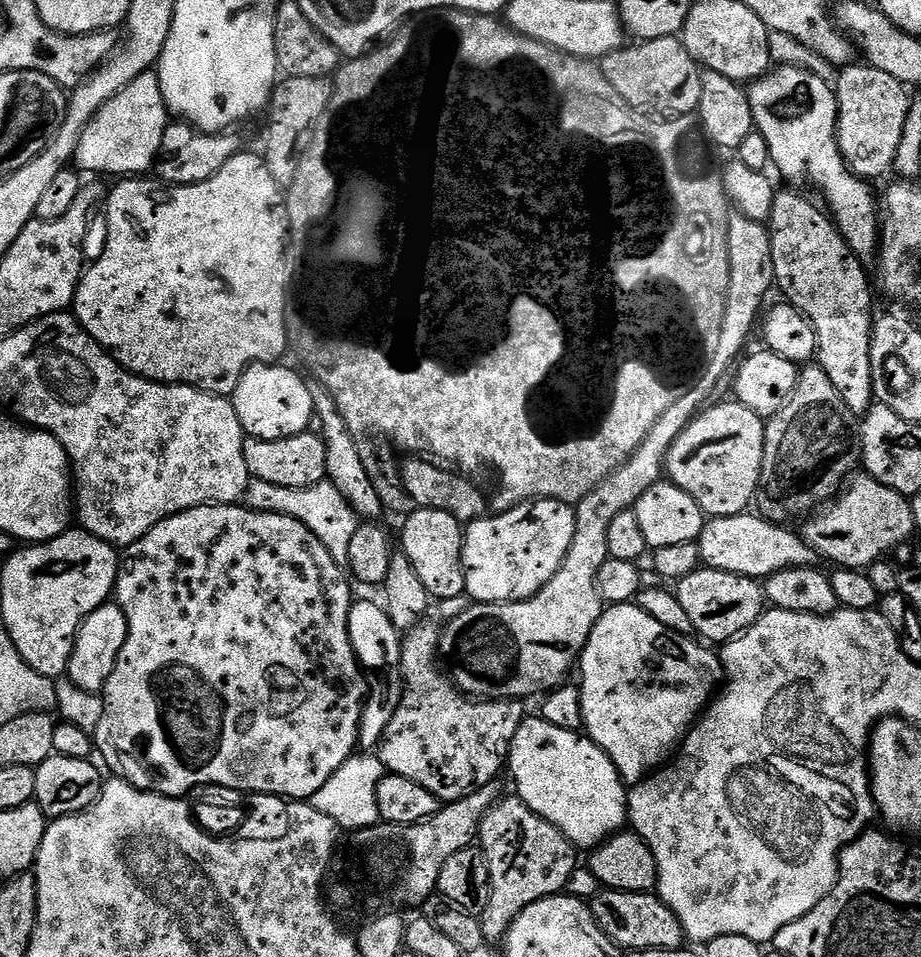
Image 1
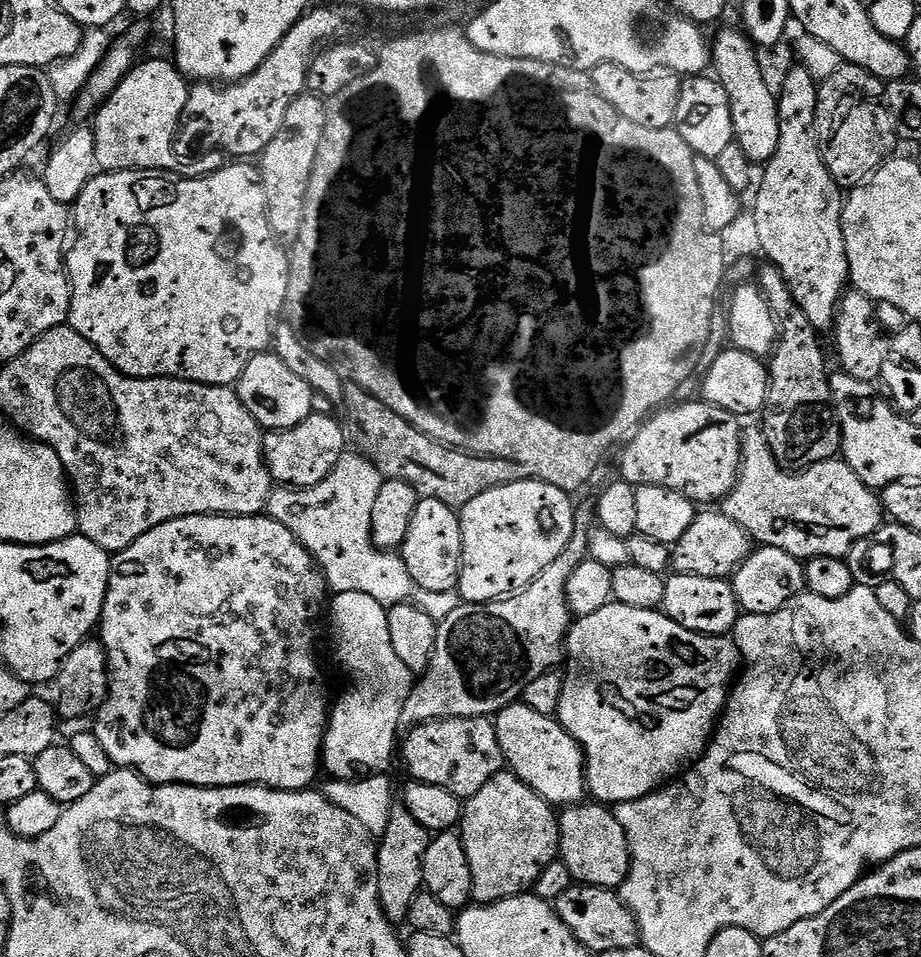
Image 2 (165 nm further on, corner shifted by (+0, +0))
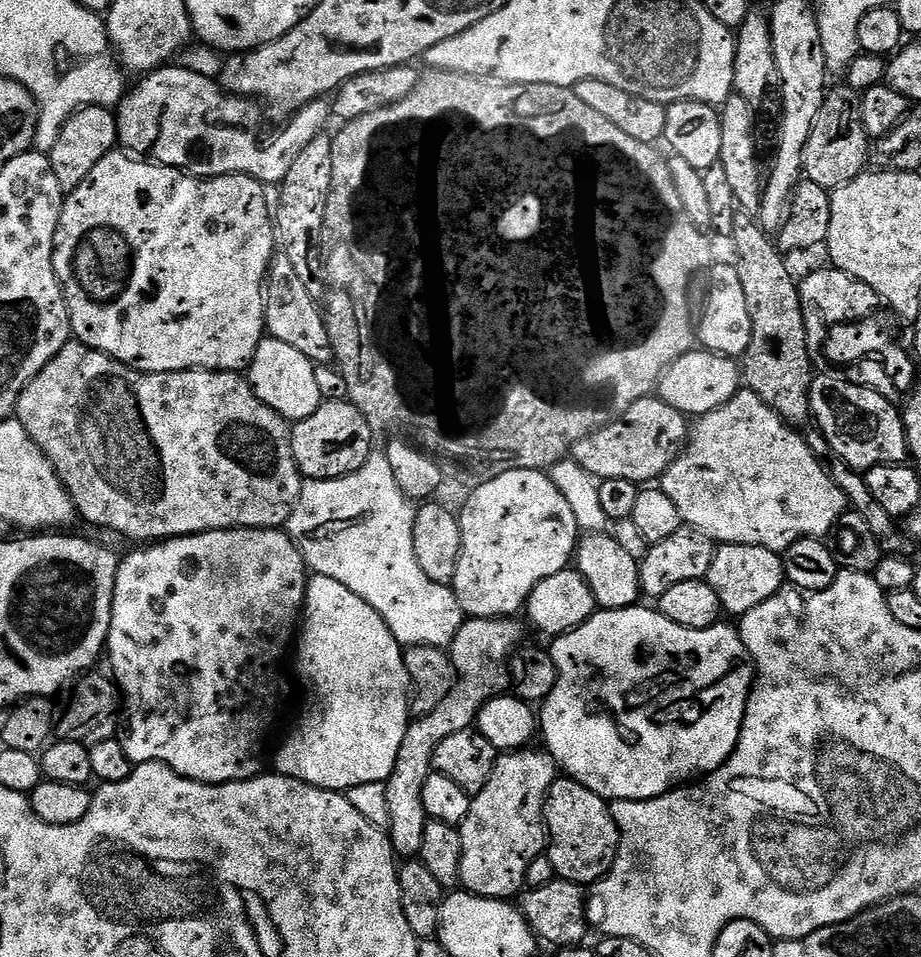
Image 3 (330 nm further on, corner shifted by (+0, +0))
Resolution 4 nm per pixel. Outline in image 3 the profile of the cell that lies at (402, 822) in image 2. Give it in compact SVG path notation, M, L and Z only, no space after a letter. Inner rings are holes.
M512 618L465 619L450 645L456 685L448 691L446 698L436 704L434 710L417 715L409 723L406 738L402 738L402 747L398 749L398 762L394 762L390 778L384 781L386 803L390 809L390 826L386 831L397 857L416 858L422 850L429 822L426 806L422 806L422 786L426 786L426 778L434 771L432 759L434 750L438 750L438 742L450 738L450 734L472 728L480 707L495 696L503 696L509 691L512 683L510 665L514 653L521 647L520 639L524 636L516 622Z

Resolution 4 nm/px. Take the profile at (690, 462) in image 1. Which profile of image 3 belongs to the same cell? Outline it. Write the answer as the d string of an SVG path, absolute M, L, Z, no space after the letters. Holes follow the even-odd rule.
M649 394L630 405L612 423L579 440L571 450L570 459L596 477L597 481L626 478L626 482L648 486L659 481L680 455L689 431L689 421L682 413Z

